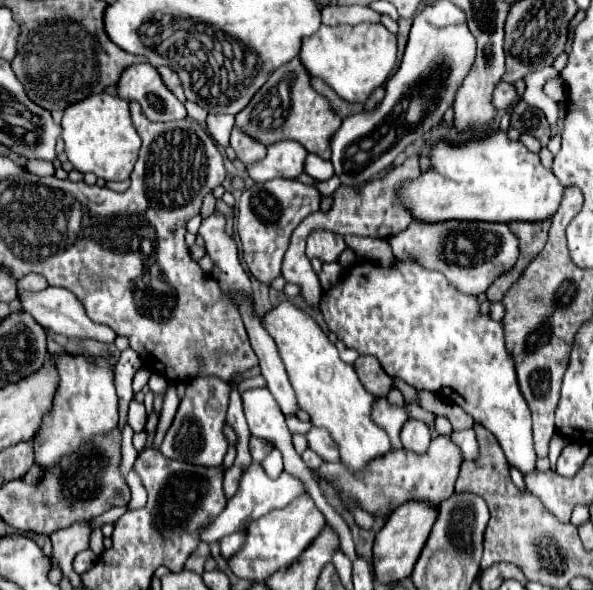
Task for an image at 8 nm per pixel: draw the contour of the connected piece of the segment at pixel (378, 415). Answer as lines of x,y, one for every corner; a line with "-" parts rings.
378,396
374,400
374,410
372,410
372,420
382,428
386,430
386,434
390,436
390,442
392,442
392,448
398,450
402,448
402,442
400,442
400,430
404,426
404,422
408,420
408,410
406,410
406,404
400,404
400,406
394,406
388,402
386,396

